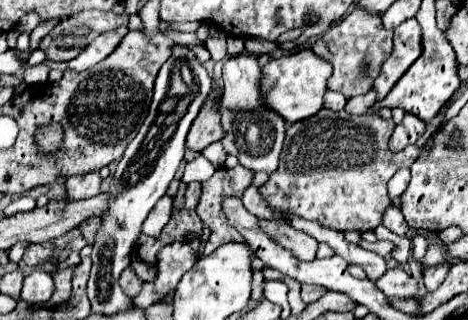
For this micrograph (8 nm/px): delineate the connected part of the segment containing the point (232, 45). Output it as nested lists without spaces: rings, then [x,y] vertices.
[[[230,37],[227,38],[227,57],[232,57],[242,53],[245,50],[244,38]]]

